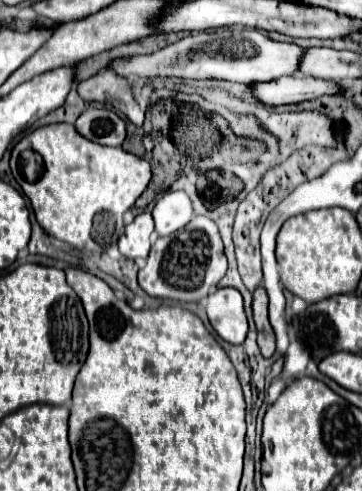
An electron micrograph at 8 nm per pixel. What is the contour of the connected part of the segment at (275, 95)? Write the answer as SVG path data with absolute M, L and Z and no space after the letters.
M280 77L268 83L250 83L248 89L260 103L270 107L302 103L320 95L334 95L340 91L334 81L320 81L314 77Z

